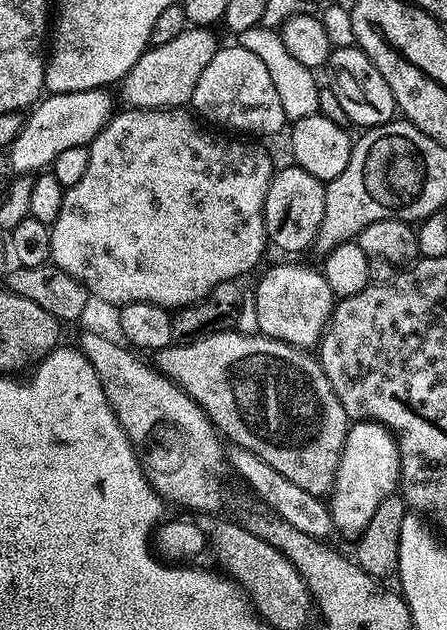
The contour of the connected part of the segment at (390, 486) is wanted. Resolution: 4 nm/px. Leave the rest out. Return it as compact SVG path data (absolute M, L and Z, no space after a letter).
M356 422L346 434L346 442L340 451L340 461L330 489L332 527L338 533L345 532L351 538L359 537L366 522L374 518L378 502L393 495L400 482L400 455L396 450L396 437L375 422Z

